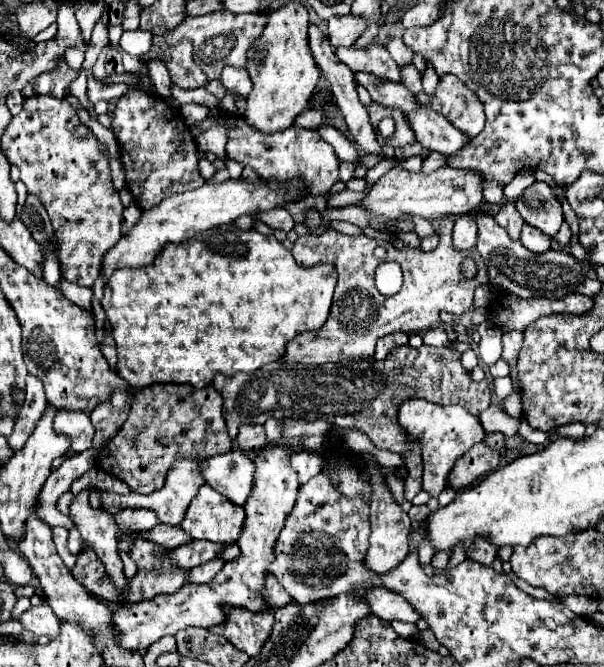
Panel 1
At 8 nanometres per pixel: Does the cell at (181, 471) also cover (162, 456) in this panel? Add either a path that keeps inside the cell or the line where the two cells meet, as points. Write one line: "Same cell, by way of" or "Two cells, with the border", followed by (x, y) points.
Two cells, with the border (133, 492), (145, 495), (151, 494), (164, 486), (168, 470), (175, 461), (179, 461), (182, 458), (201, 459)

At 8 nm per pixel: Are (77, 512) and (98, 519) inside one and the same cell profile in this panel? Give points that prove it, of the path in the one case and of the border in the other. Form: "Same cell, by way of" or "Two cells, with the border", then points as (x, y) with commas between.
Same cell, by way of (88, 520)

